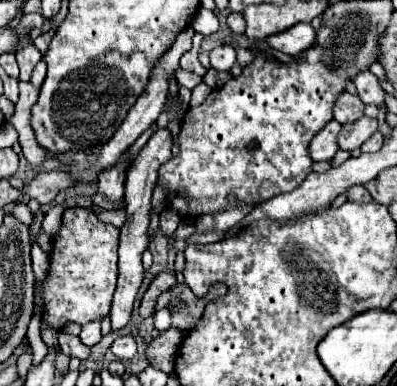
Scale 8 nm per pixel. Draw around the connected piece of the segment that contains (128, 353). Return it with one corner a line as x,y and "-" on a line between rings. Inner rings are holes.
119,336
119,338
115,338
115,342
111,344
111,352
119,360
131,360
135,356
135,340
133,340
133,336

